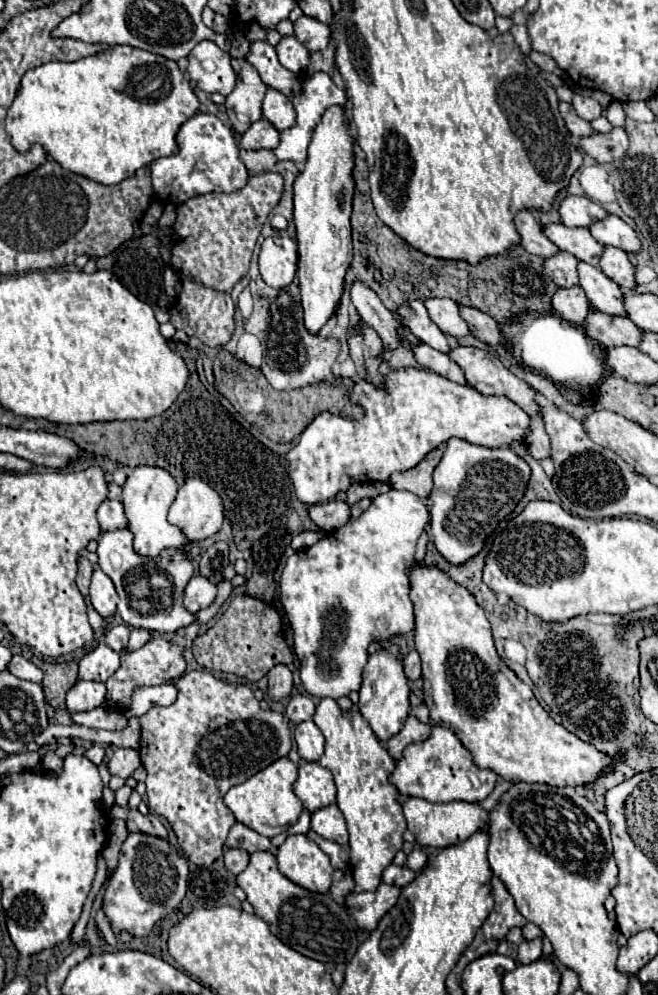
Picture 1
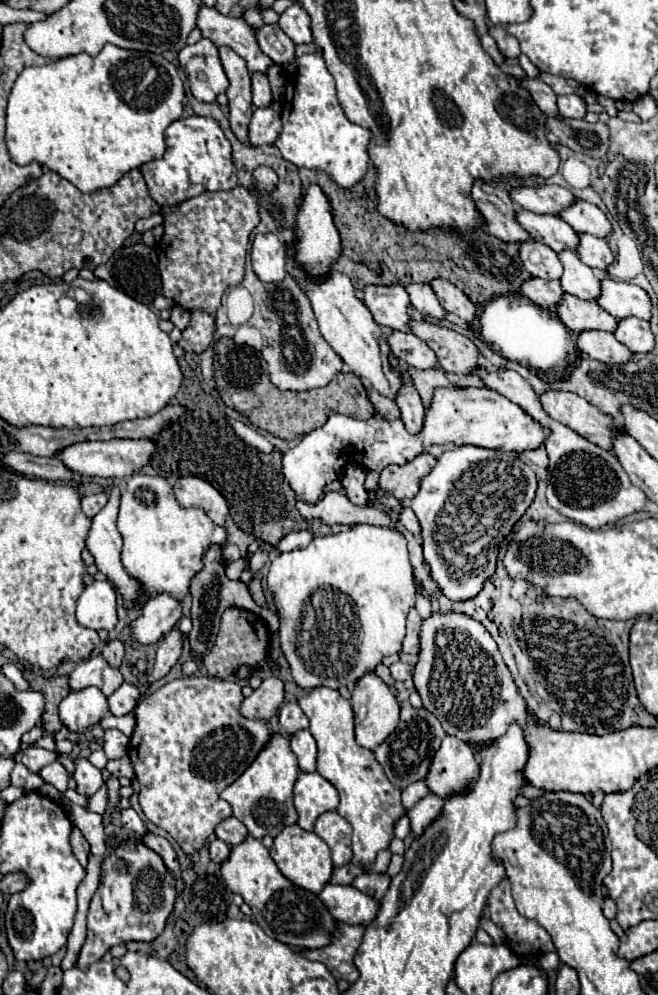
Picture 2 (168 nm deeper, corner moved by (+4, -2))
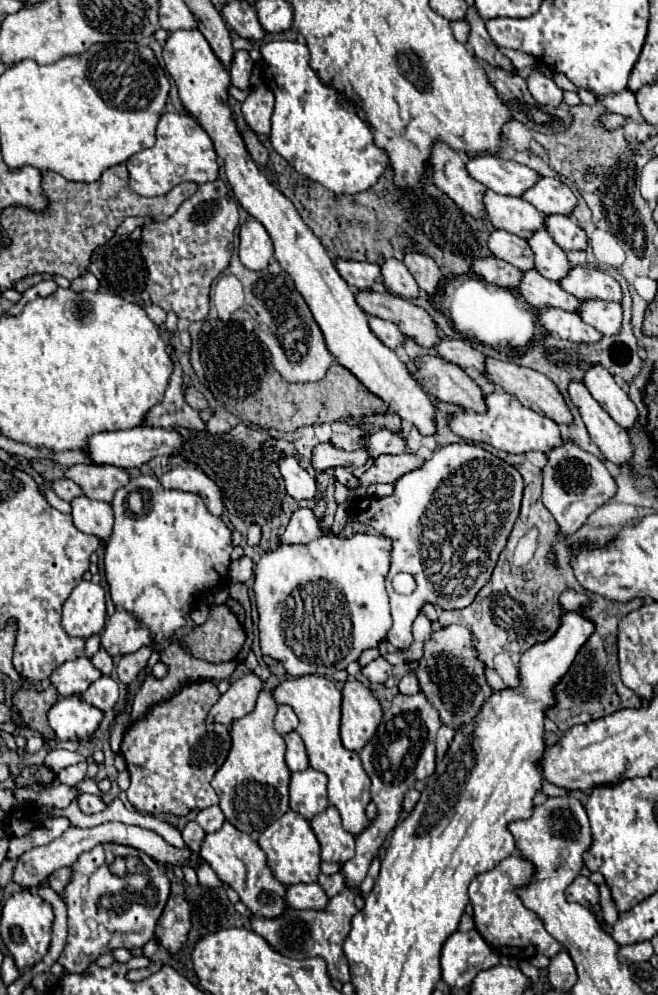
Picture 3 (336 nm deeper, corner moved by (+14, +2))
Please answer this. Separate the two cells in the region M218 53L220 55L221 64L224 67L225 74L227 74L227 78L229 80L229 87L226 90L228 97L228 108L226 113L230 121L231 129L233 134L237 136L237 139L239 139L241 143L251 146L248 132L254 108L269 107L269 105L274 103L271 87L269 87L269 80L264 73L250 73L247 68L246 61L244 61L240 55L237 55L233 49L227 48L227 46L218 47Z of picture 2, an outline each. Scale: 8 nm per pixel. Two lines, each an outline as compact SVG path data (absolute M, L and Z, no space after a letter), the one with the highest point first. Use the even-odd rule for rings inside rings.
M227 46L218 47L221 64L229 80L226 90L228 97L227 116L233 134L245 145L251 146L249 141L249 123L253 115L251 74L247 63L233 49Z
M253 72L251 74L251 90L252 90L252 106L269 107L274 103L271 87L266 74L261 72Z

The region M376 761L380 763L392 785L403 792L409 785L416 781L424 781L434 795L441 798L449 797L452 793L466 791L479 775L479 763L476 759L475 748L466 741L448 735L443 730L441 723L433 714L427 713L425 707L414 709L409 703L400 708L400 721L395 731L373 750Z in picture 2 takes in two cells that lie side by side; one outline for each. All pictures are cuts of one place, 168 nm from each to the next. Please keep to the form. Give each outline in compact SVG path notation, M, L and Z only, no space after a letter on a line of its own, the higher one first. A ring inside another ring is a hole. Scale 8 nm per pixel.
M409 703L400 708L400 721L395 731L373 750L376 761L380 763L392 785L403 792L416 781L424 781L429 766L441 742L446 737L445 730L433 714L427 713L425 707L414 709Z
M446 734L429 766L424 782L441 798L466 791L479 775L475 748L466 741Z

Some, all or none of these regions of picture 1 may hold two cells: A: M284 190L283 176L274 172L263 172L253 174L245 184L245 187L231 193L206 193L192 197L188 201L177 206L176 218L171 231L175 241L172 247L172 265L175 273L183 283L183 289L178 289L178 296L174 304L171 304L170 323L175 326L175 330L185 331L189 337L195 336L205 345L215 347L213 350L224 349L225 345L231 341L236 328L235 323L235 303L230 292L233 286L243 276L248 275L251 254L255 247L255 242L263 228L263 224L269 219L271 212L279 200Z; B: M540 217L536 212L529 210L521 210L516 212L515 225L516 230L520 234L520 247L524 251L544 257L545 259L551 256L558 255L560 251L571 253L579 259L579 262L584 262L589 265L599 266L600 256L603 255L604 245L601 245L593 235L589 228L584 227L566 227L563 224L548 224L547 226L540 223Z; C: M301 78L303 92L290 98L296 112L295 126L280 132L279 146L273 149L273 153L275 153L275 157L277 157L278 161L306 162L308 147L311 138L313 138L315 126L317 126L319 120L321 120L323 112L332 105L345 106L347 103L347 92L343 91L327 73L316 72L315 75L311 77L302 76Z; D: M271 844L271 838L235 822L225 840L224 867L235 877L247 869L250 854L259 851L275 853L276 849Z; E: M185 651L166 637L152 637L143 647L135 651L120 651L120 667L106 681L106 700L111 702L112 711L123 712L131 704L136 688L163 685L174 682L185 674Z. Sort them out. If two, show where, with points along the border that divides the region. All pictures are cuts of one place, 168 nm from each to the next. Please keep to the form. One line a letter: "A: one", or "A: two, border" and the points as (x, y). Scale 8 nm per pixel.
A: two, border (180, 279), (189, 276), (212, 288), (229, 293)
B: two, border (544, 226), (542, 232), (560, 250)
C: one
D: two, border (225, 849), (227, 847), (243, 848), (249, 854)
E: one

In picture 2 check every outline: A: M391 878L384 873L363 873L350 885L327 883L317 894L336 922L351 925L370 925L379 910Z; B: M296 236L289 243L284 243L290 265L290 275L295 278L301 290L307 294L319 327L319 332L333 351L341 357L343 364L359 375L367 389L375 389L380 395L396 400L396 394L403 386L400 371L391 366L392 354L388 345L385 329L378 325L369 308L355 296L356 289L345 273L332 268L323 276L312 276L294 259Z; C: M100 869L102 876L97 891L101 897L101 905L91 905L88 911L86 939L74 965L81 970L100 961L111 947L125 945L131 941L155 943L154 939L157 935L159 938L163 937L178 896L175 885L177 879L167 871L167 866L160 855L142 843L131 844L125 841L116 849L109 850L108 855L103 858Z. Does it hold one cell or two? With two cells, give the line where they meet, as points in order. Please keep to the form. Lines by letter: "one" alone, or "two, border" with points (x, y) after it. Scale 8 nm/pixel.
A: two, border (350, 885), (369, 894), (379, 902)
B: one
C: one

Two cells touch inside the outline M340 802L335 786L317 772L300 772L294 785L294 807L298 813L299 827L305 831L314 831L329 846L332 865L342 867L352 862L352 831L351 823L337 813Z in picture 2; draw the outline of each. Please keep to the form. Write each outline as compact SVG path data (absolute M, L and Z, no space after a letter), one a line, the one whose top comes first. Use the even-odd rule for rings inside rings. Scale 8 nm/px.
M300 772L294 785L294 807L299 827L314 831L315 820L323 813L335 811L340 802L335 786L317 772Z
M336 810L323 813L315 820L314 833L329 846L334 867L352 862L352 831L351 823Z

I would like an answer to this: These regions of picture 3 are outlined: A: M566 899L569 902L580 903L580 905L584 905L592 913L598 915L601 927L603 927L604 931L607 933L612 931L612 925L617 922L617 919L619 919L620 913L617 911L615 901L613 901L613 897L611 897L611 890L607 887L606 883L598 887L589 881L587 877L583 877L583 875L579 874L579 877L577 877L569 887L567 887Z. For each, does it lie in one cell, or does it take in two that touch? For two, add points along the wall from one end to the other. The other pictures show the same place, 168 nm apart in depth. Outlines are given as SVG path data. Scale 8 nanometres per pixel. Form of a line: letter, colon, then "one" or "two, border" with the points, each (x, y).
A: two, border (598, 887), (598, 901), (601, 908), (598, 913), (611, 927)

